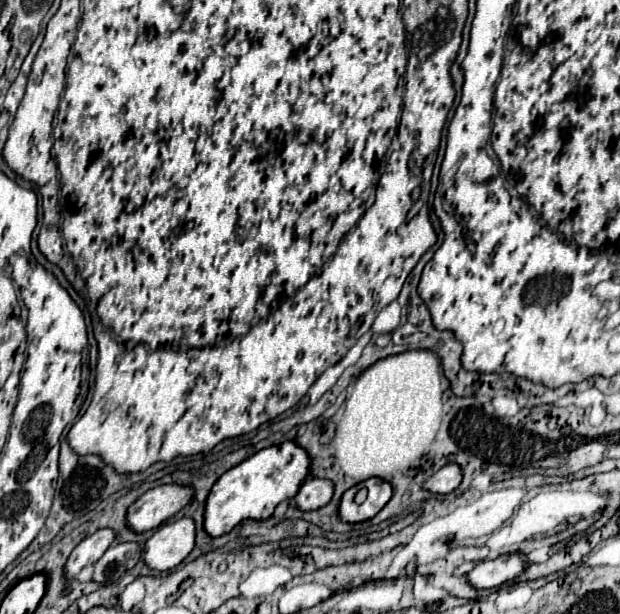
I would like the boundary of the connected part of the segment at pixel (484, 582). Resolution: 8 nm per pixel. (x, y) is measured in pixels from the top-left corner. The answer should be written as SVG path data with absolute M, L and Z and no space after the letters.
M506 554L496 560L480 562L470 574L468 580L474 588L494 588L508 580L518 578L528 568L528 560L524 554Z

